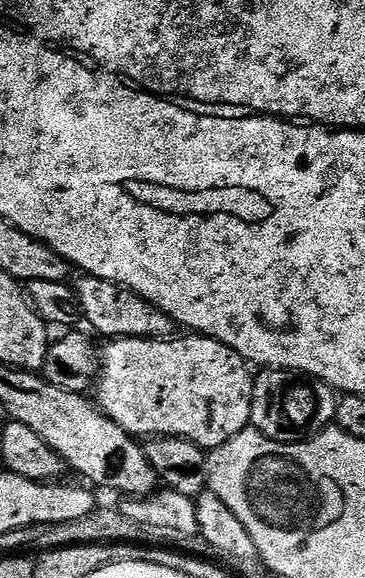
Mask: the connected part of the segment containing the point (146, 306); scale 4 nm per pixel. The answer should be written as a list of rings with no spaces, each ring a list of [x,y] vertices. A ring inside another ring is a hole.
[[[87,274],[79,277],[74,287],[78,294],[83,319],[93,328],[93,333],[101,332],[104,338],[138,338],[139,340],[171,340],[177,335],[176,321],[167,316],[161,308],[154,306],[137,292],[126,286],[103,280]]]

